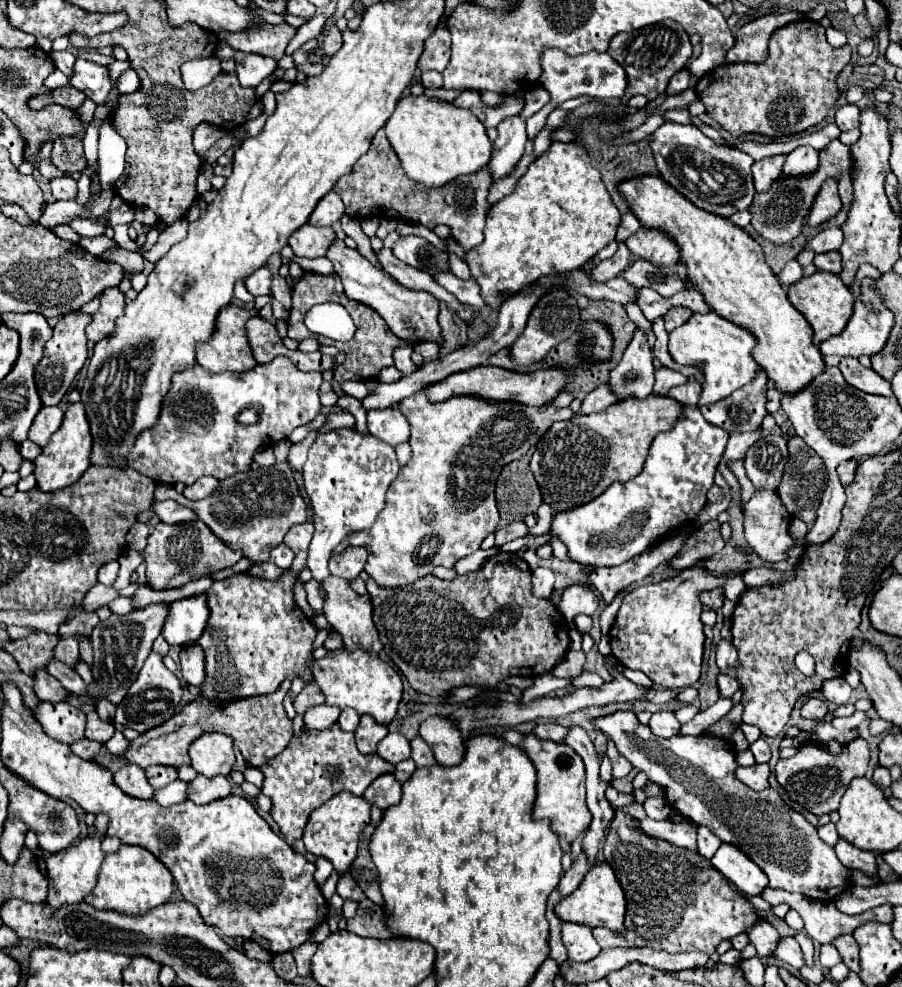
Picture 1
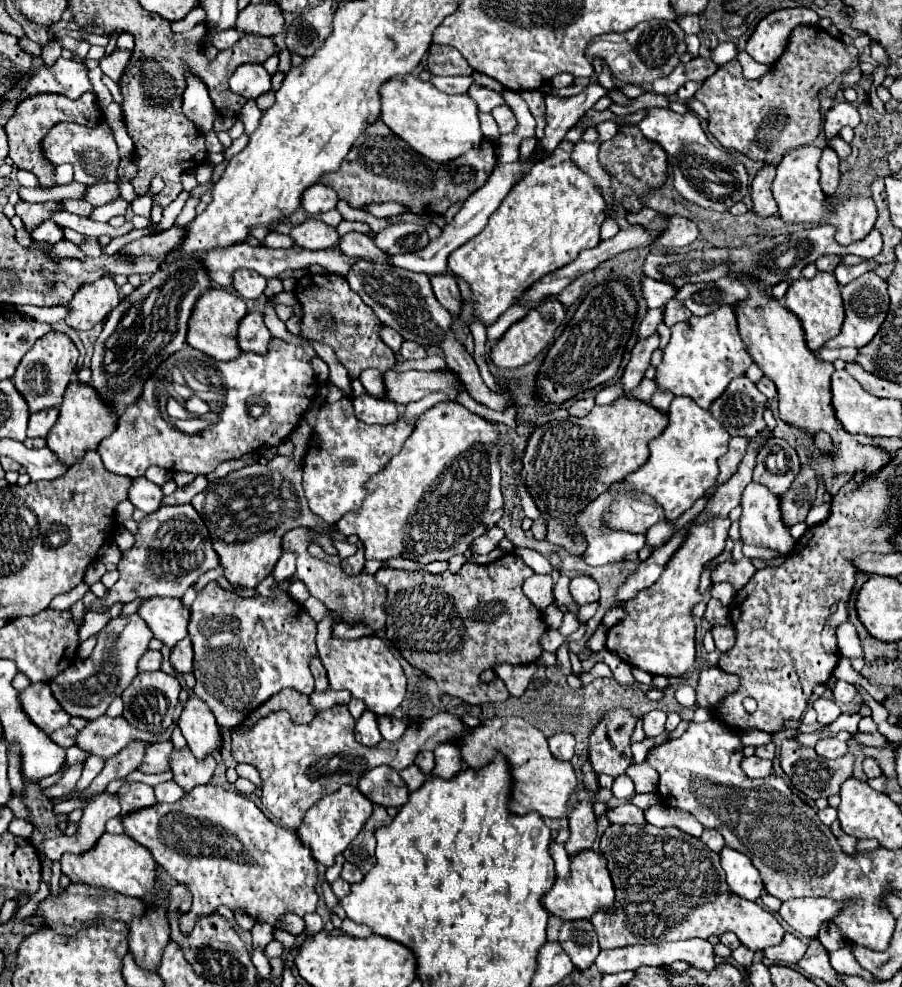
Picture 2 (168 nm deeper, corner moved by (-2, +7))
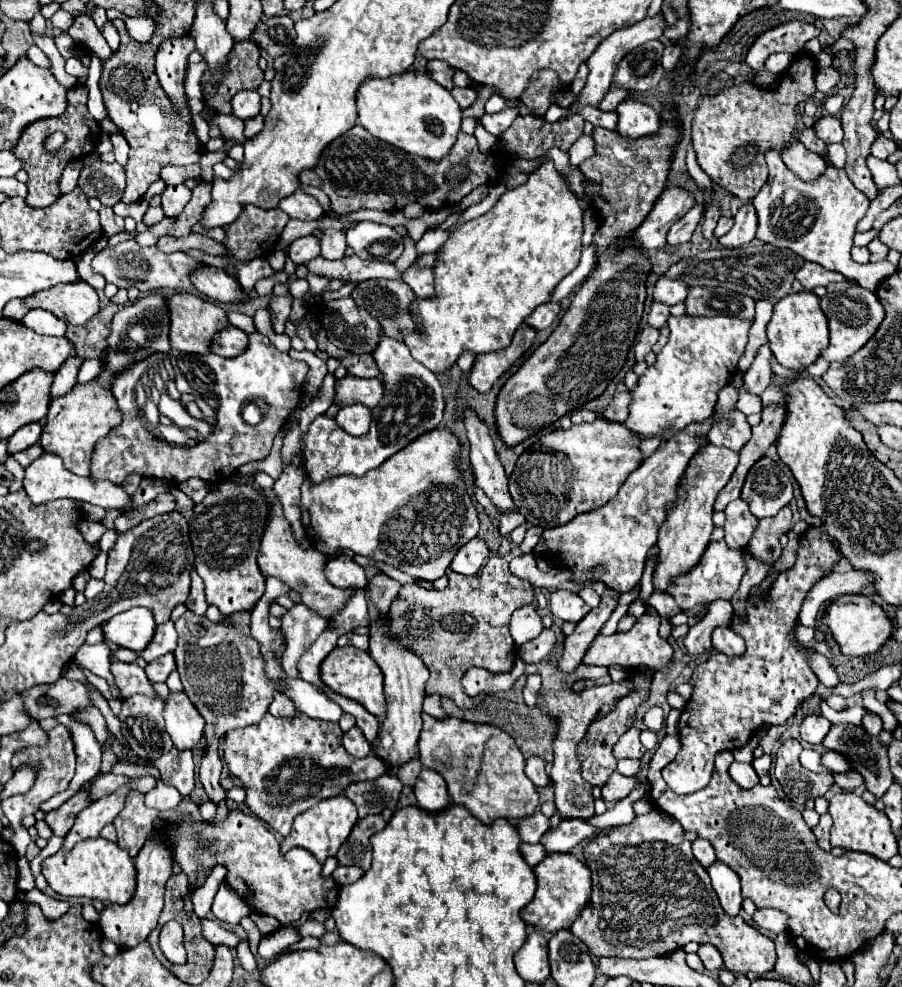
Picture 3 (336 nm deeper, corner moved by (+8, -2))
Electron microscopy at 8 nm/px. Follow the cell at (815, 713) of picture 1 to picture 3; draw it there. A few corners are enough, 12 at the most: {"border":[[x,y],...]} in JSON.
{"border":[[808,715],[800,725],[806,743],[822,743],[830,721],[822,715]]}

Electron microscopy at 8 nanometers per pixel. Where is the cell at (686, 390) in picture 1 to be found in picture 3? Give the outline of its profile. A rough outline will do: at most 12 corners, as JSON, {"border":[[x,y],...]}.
{"border":[[630,391],[614,393],[602,417],[624,423],[632,401]]}

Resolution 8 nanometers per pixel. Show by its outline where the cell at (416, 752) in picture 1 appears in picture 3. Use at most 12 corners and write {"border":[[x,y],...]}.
{"border":[[418,757],[398,767],[396,777],[404,785],[412,785],[418,779],[422,763]]}

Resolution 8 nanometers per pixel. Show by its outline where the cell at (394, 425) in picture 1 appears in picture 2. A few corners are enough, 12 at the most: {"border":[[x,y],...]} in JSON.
{"border":[[370,394],[354,398],[364,424],[390,424],[398,406]]}

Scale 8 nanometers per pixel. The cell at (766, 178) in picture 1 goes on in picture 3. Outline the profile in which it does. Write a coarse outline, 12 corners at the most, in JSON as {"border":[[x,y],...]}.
{"border":[[752,201],[734,215],[734,227],[718,241],[740,247],[756,237],[758,215]]}

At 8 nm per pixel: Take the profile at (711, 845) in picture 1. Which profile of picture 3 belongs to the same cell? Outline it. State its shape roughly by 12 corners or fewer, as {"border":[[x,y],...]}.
{"border":[[706,839],[692,843],[694,857],[710,867],[716,861],[714,847]]}

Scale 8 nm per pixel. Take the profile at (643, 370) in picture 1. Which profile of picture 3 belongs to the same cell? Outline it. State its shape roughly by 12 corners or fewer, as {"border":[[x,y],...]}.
{"border":[[652,303],[646,323],[654,329],[668,321],[670,307]]}

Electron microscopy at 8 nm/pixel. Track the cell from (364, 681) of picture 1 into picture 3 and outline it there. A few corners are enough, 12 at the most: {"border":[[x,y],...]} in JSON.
{"border":[[336,647],[320,665],[326,687],[386,713],[384,675],[368,651]]}

